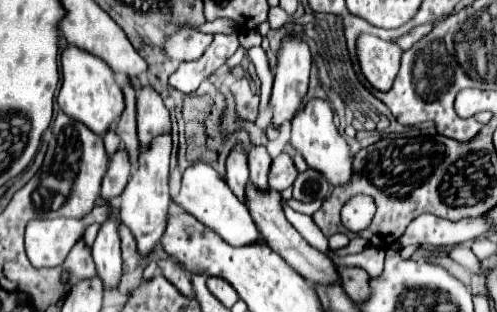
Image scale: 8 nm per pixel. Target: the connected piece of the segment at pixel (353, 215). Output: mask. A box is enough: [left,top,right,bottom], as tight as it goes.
[341,195,375,233]

